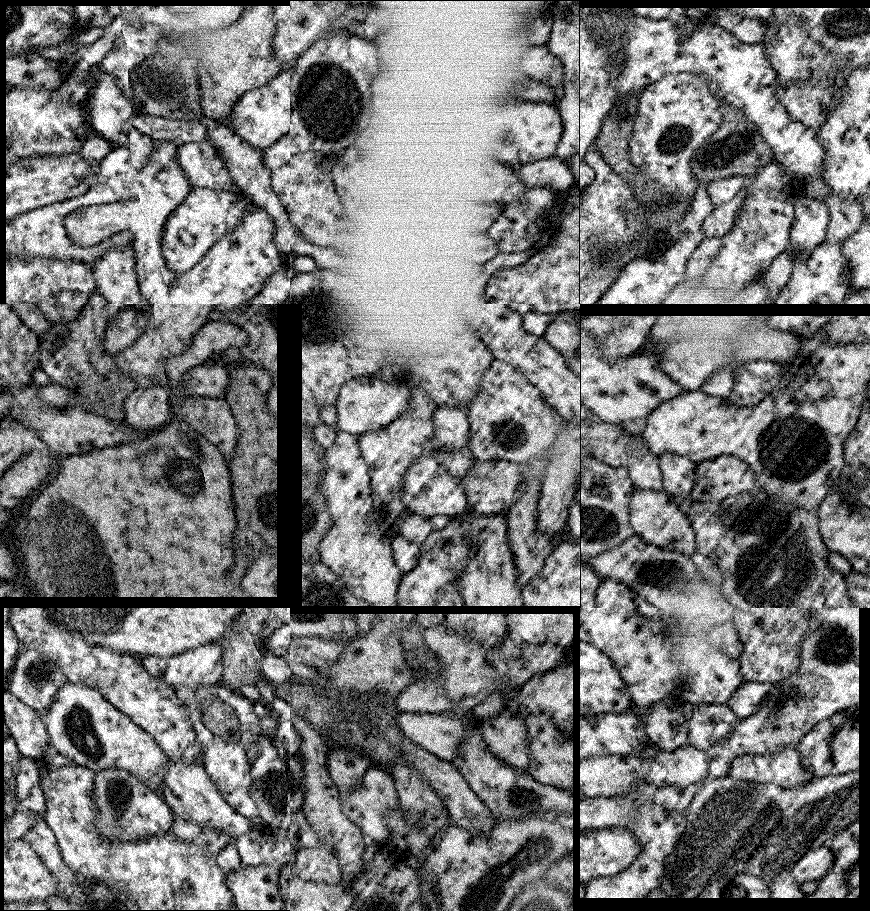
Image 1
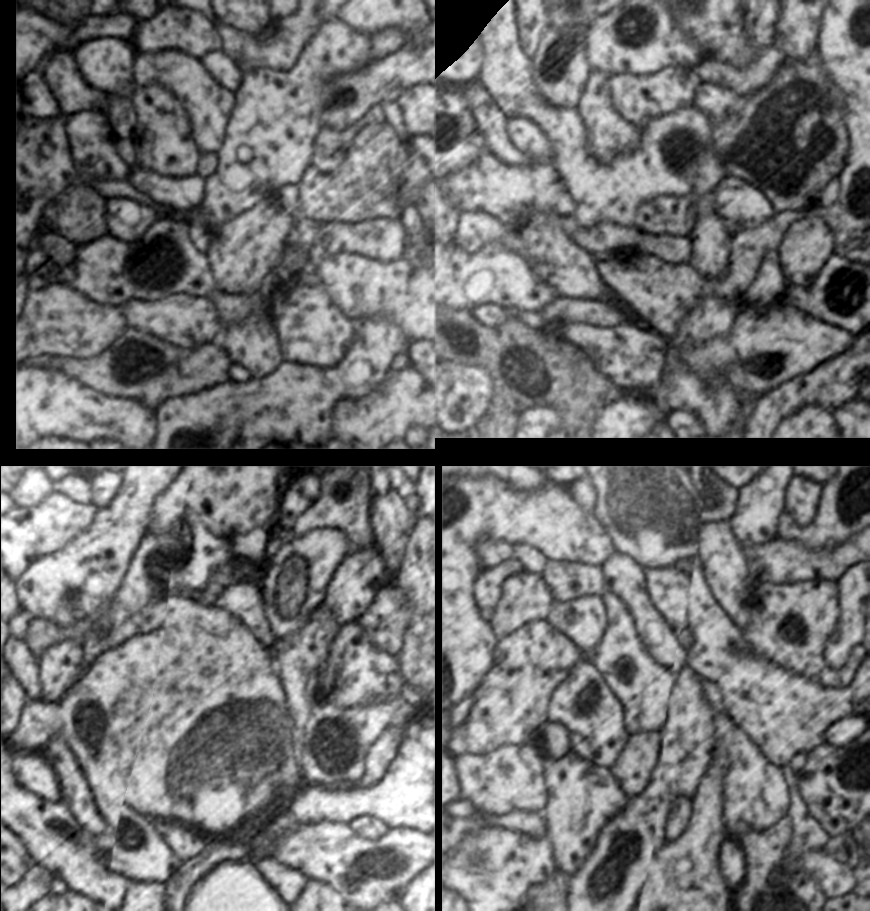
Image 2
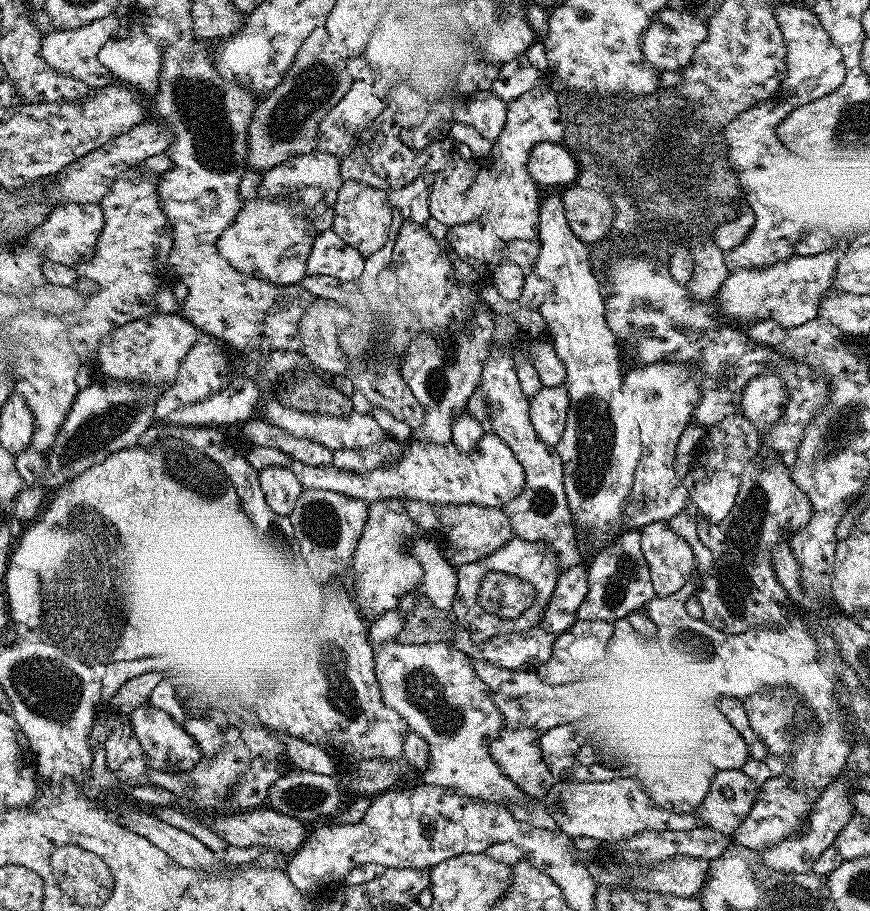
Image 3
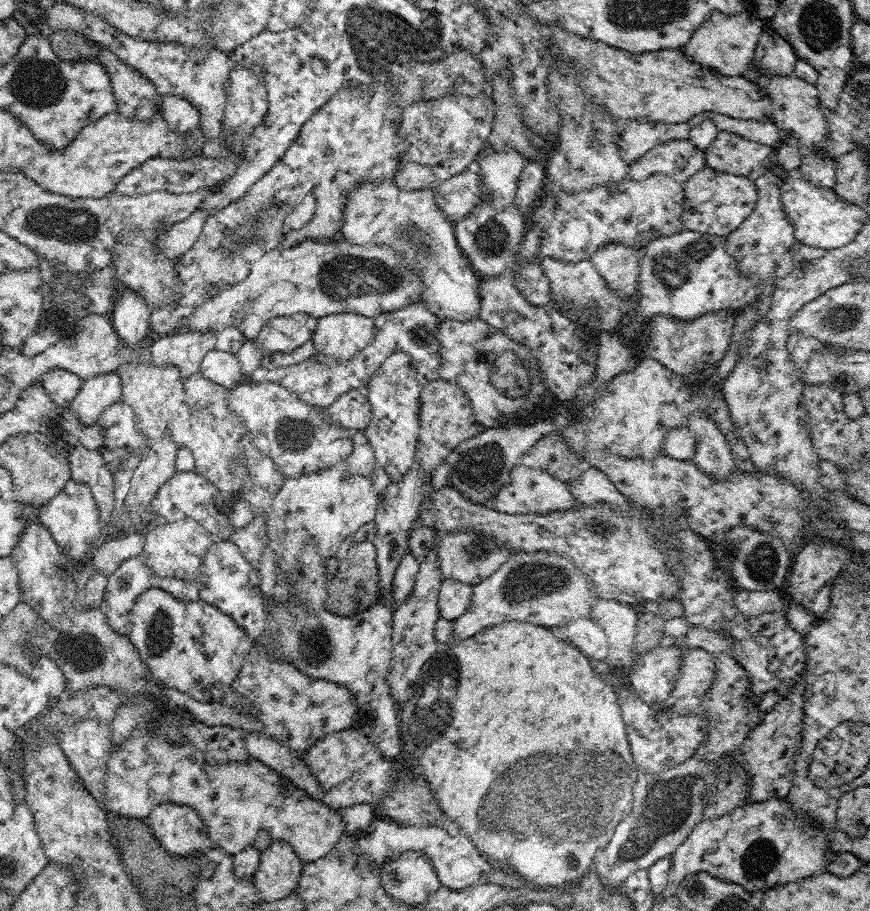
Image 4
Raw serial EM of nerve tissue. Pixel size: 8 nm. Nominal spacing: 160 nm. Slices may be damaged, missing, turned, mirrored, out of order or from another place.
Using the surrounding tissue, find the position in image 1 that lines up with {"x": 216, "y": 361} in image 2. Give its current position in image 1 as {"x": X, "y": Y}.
{"x": 230, "y": 120}

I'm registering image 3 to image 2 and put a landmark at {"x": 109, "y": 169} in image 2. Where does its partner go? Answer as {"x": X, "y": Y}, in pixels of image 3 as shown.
{"x": 447, "y": 114}

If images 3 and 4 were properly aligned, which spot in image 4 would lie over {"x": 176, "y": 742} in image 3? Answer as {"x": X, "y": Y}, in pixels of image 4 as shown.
{"x": 708, "y": 684}

